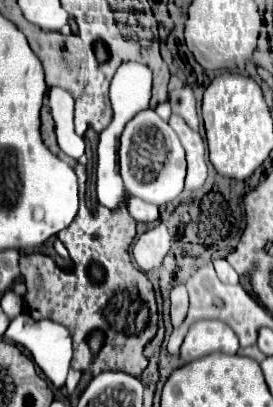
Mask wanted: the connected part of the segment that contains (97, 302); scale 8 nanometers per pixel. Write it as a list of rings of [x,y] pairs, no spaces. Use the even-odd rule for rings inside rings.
[[[47,106],[41,110],[41,138],[45,146],[65,160],[79,178],[79,210],[75,222],[57,235],[57,238],[69,250],[73,268],[61,270],[55,268],[35,268],[35,258],[27,254],[21,256],[21,270],[27,284],[27,306],[29,310],[39,312],[41,318],[49,318],[53,322],[61,322],[69,328],[73,336],[73,362],[71,368],[79,372],[91,372],[93,376],[105,372],[105,370],[123,370],[133,376],[141,376],[141,372],[147,368],[147,358],[143,356],[145,346],[155,338],[157,332],[157,304],[155,304],[155,292],[149,278],[137,270],[131,264],[129,246],[135,238],[135,220],[125,212],[111,212],[99,206],[94,214],[86,205],[85,190],[87,174],[85,166],[77,160],[65,156],[55,140],[55,124],[47,110]],[[97,264],[103,270],[103,280],[93,280],[89,274],[89,268]],[[101,330],[105,334],[105,342],[99,350],[99,354],[91,354],[89,350],[89,334]]]

